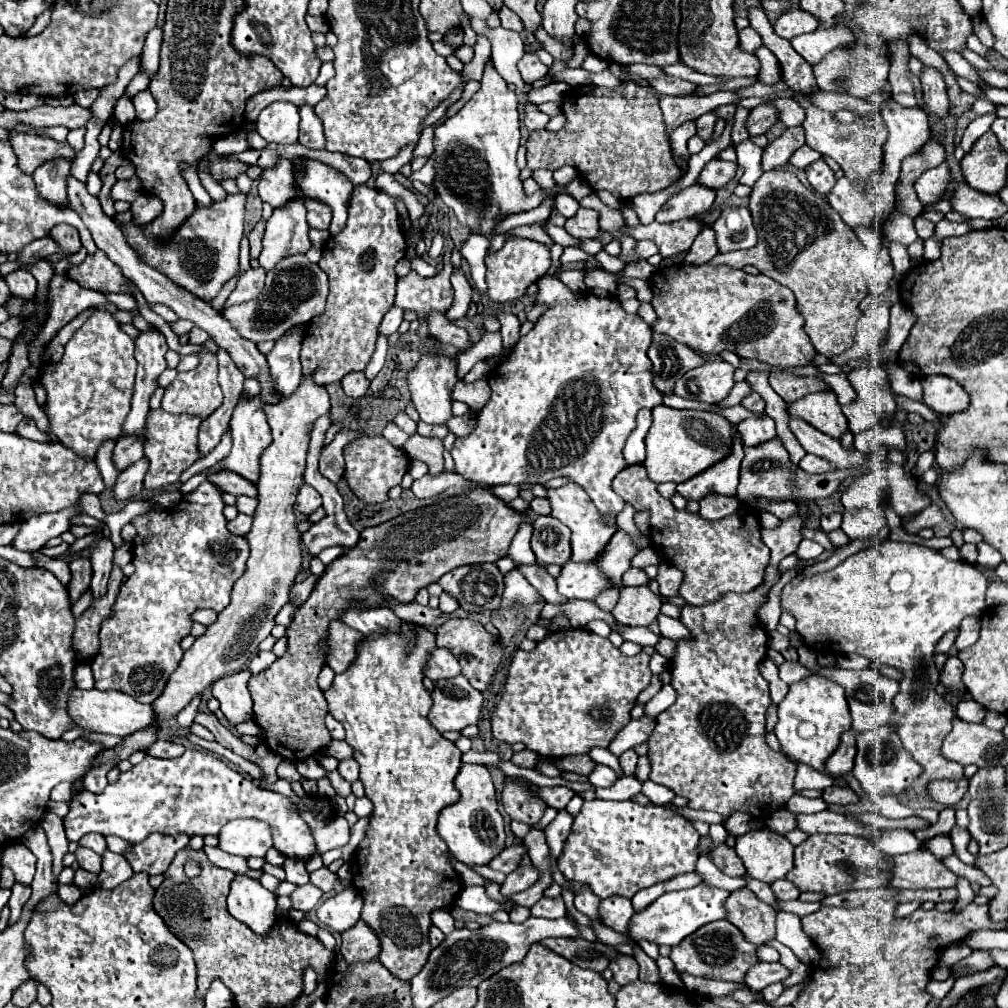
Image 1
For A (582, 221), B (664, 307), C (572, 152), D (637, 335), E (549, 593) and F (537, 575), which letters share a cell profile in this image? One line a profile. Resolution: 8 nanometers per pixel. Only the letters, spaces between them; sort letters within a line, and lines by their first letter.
A
B
C
D
E F

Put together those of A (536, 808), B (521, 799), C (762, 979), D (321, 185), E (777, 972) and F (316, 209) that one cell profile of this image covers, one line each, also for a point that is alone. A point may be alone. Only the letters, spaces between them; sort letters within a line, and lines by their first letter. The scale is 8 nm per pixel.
A B
C E
D
F

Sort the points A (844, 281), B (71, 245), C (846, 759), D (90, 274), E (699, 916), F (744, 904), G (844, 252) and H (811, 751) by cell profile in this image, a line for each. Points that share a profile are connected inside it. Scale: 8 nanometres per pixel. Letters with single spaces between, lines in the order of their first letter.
A G
B
C
D
E
F
H

